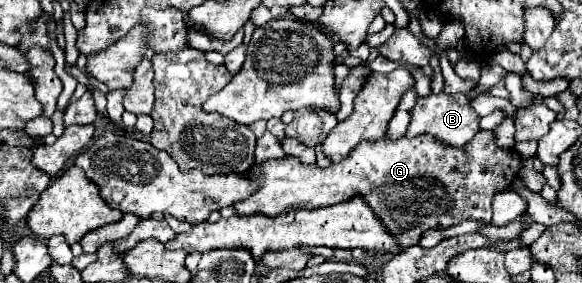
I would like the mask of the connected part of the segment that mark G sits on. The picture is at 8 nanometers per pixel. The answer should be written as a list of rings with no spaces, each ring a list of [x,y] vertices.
[[[480,131],[466,147],[448,147],[440,139],[432,135],[418,135],[418,137],[400,137],[400,139],[376,139],[376,141],[362,141],[354,151],[342,159],[340,163],[332,163],[328,167],[304,165],[296,157],[284,159],[270,159],[262,165],[252,167],[254,183],[258,183],[258,191],[242,201],[236,203],[236,215],[280,215],[282,211],[290,209],[318,209],[336,203],[344,203],[352,197],[362,197],[380,223],[386,227],[390,235],[394,235],[396,243],[402,249],[418,245],[420,237],[428,229],[448,229],[458,225],[466,219],[490,223],[492,221],[492,199],[496,193],[506,191],[518,179],[522,169],[522,157],[514,149],[504,149],[494,143],[494,131]]]

